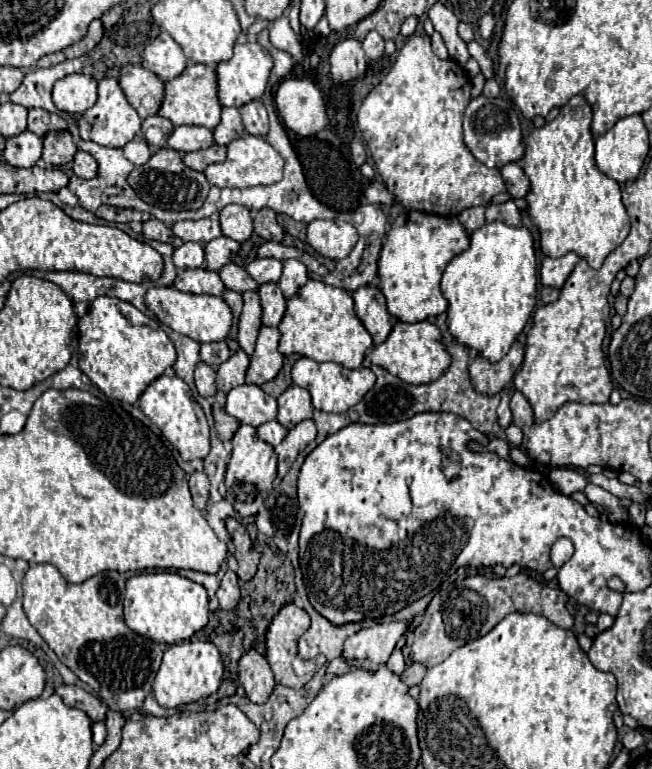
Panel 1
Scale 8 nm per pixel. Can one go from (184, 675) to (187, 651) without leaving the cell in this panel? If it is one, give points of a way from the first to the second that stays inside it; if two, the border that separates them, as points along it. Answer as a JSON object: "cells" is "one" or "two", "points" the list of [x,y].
{"cells":"one","points":[[179,662]]}

